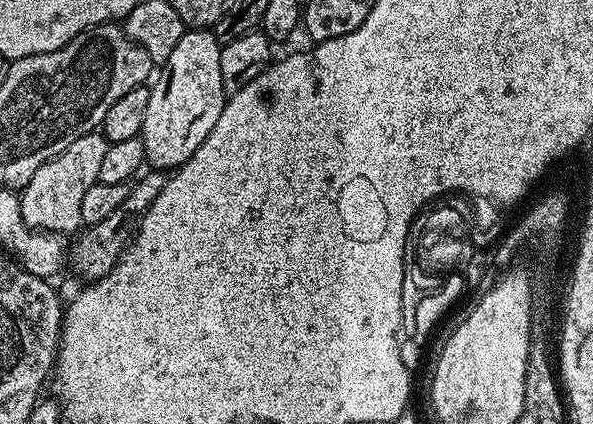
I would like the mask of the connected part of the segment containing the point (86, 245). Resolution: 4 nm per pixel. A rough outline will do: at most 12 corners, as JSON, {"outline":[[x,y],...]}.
{"outline":[[151,170],[129,198],[70,245],[69,268],[100,280],[127,251],[139,217],[163,189]]}

